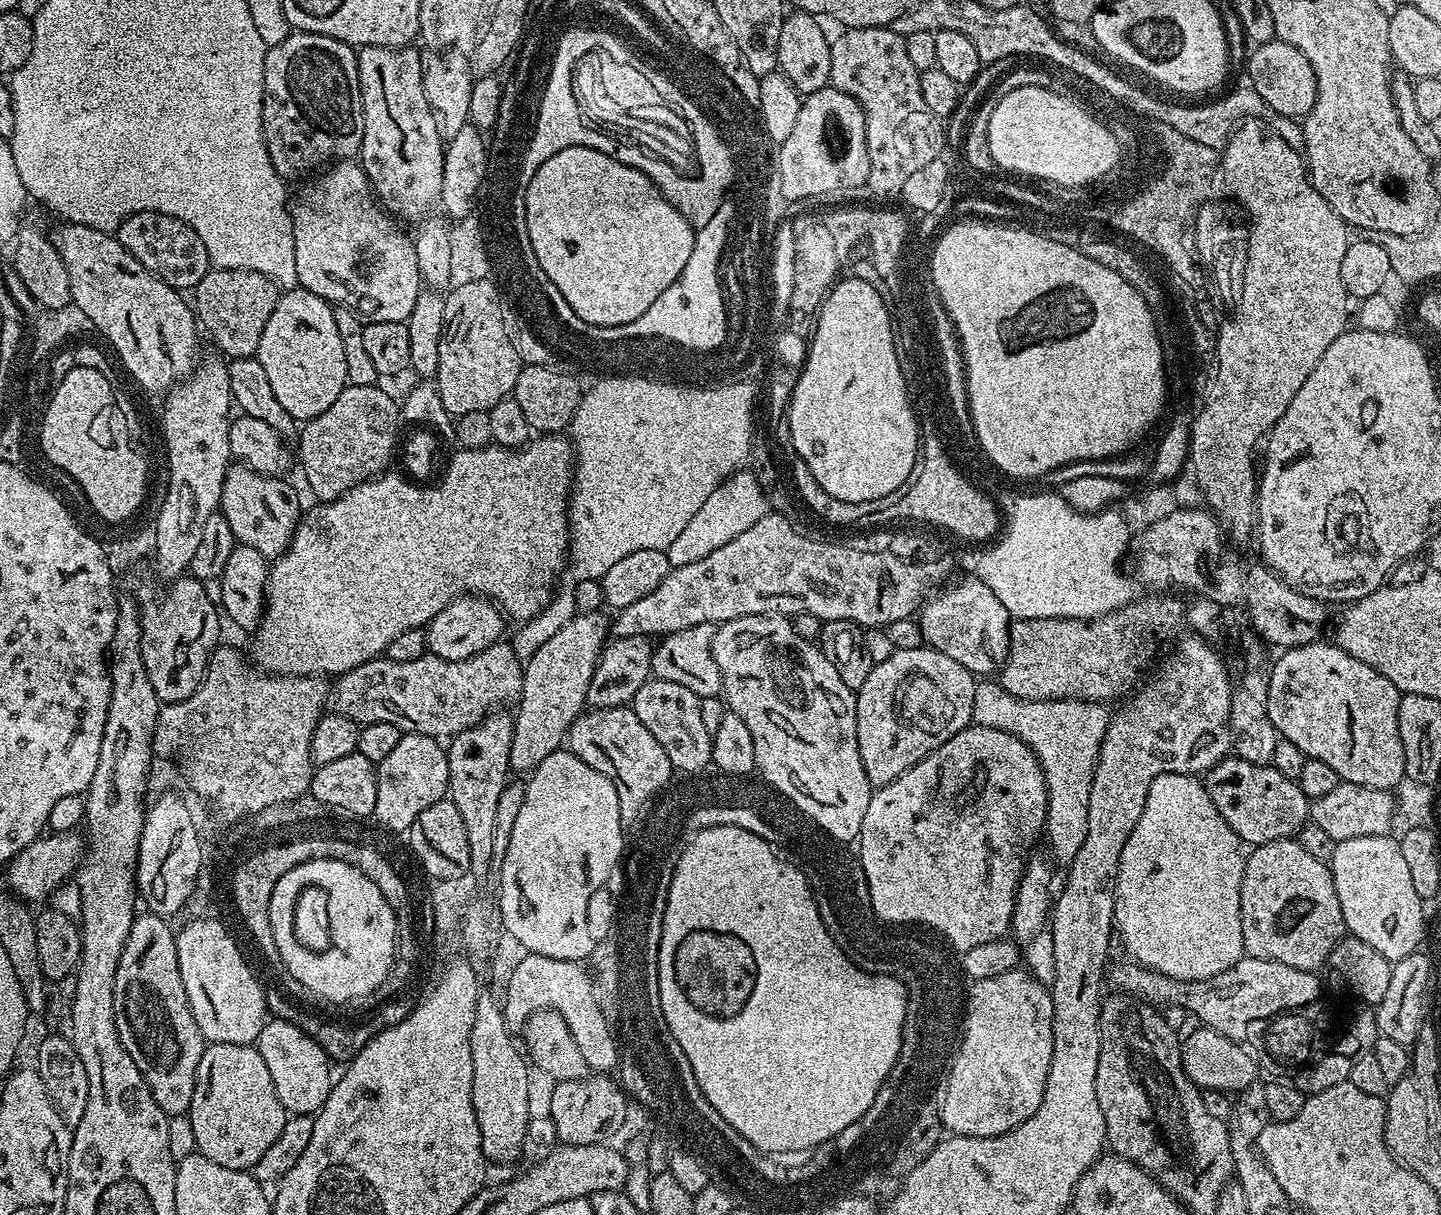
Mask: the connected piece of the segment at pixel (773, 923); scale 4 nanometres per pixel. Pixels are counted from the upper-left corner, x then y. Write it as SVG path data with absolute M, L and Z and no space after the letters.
M731 824L730 826L705 826L702 835L696 840L696 844L691 844L688 853L682 856L682 863L679 870L675 871L673 886L669 889L669 898L666 902L664 921L661 924L660 949L658 950L658 990L661 996L662 1014L665 1015L666 1022L678 1040L678 1044L685 1051L686 1058L689 1059L690 1066L693 1067L694 1076L697 1078L698 1086L701 1087L702 1094L705 1095L714 1110L718 1112L740 1134L751 1134L753 1139L762 1142L767 1148L795 1148L797 1153L802 1153L802 1142L812 1142L818 1145L827 1140L835 1141L840 1132L846 1130L851 1123L862 1118L875 1100L879 1088L885 1078L890 1074L890 1070L896 1064L899 1057L900 1043L902 1042L903 1016L907 1012L908 989L904 983L897 980L895 976L884 976L882 973L867 972L859 968L850 957L839 948L834 938L827 933L826 926L819 914L815 898L812 896L811 887L804 877L803 871L782 855L775 852L774 848L762 836L756 836L750 830L739 828Z

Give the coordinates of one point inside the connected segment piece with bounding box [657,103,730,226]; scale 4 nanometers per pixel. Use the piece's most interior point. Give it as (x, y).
(697, 201)

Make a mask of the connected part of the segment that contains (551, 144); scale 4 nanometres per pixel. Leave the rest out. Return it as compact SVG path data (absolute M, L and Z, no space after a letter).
M555 45L554 59L552 60L552 73L546 76L546 83L543 85L542 94L544 97L539 97L538 107L543 111L543 116L540 119L539 132L537 132L535 140L532 142L532 149L527 154L527 161L524 164L523 178L528 181L534 178L534 174L538 170L538 166L542 166L542 162L546 162L546 158L554 158L554 154L558 154L558 150L566 150L569 146L586 146L594 150L602 150L602 154L610 154L610 158L619 158L620 148L622 148L622 130L612 130L607 132L604 128L595 128L592 124L587 124L584 121L584 116L580 113L580 104L573 92L572 80L574 72L568 68L568 64L564 64L564 48Z

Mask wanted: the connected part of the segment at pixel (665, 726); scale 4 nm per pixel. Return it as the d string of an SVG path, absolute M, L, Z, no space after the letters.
M649 678L642 690L634 694L630 707L638 714L638 722L642 722L642 726L654 734L662 750L666 750L666 758L670 758L674 766L688 768L704 763L712 746L712 735L702 722L700 702L701 697L696 696L694 690L686 690L686 686L678 686L678 682Z

